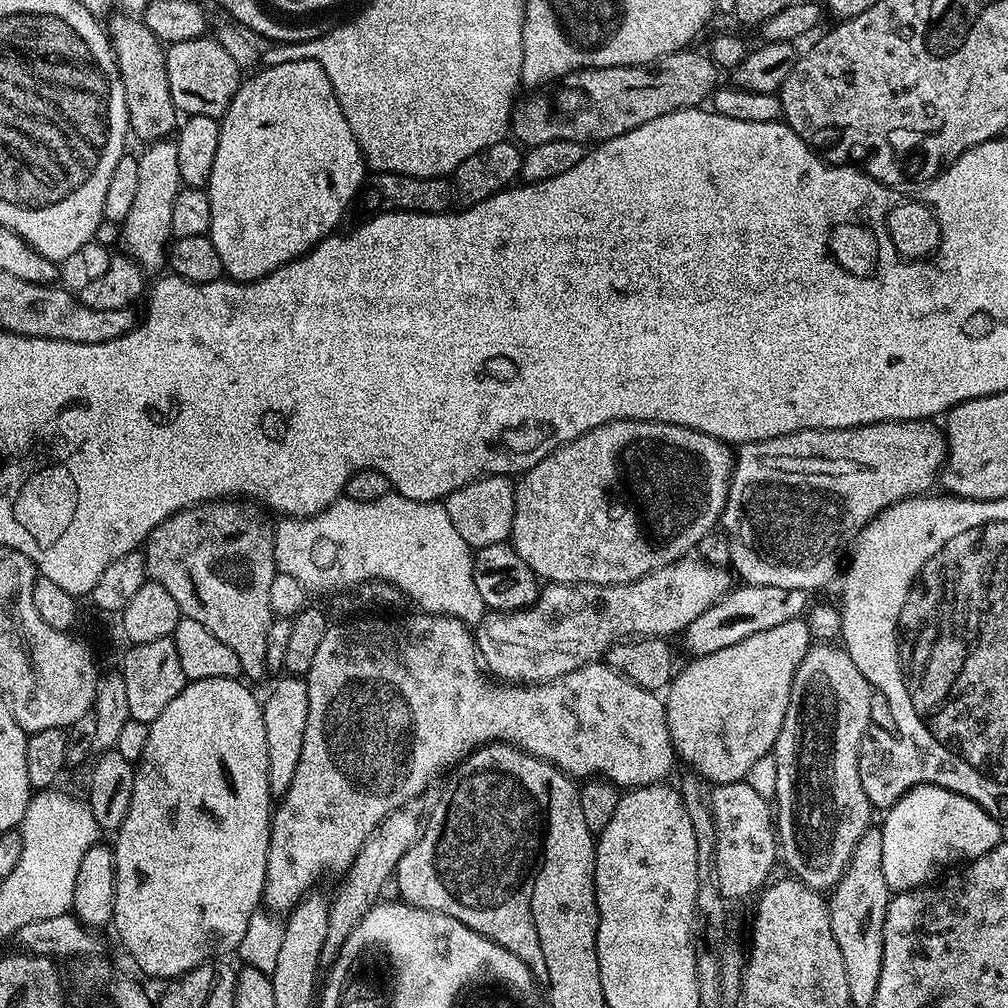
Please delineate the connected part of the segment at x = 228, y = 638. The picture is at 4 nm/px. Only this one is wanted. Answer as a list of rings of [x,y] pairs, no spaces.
[[[232,498],[197,504],[166,518],[142,545],[149,580],[158,582],[158,586],[174,597],[181,617],[202,622],[214,638],[226,642],[238,654],[241,673],[248,675],[249,681],[260,680],[268,672],[266,634],[270,634],[274,619],[270,610],[270,582],[274,582],[278,571],[274,558],[274,524],[263,514],[255,503],[237,502]]]

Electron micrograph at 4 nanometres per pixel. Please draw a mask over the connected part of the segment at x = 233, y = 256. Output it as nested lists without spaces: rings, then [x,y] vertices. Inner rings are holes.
[[[299,60],[298,62],[282,62],[278,66],[261,67],[257,76],[243,81],[234,94],[226,114],[219,117],[220,133],[218,134],[218,155],[214,157],[214,170],[210,170],[210,182],[206,189],[210,198],[210,214],[212,215],[212,231],[214,250],[218,250],[218,258],[222,258],[225,273],[231,279],[241,282],[261,280],[269,276],[274,270],[286,266],[291,260],[304,256],[320,241],[333,235],[348,207],[353,207],[360,191],[360,185],[366,179],[366,165],[364,156],[360,153],[360,144],[350,130],[350,122],[346,122],[346,114],[342,114],[342,106],[334,94],[334,86],[330,86],[330,78],[326,78],[326,70],[318,66],[313,60]]]

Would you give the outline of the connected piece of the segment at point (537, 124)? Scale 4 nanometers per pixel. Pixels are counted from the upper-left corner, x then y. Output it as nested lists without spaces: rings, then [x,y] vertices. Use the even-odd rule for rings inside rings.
[[[692,51],[672,52],[647,66],[583,68],[572,72],[564,77],[553,96],[528,94],[525,100],[517,99],[512,109],[511,135],[516,135],[515,139],[524,146],[555,140],[603,142],[662,114],[701,107],[721,83],[722,72],[703,51]]]

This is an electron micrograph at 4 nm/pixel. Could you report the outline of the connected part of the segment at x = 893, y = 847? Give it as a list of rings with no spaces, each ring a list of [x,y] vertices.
[[[921,784],[920,792],[911,789],[912,796],[905,794],[908,800],[904,798],[904,804],[897,802],[892,809],[887,809],[882,820],[888,823],[888,828],[880,828],[882,836],[882,869],[884,879],[890,891],[893,893],[905,892],[908,889],[914,889],[924,884],[935,881],[946,869],[968,863],[970,860],[977,860],[982,854],[988,853],[994,848],[992,840],[1001,843],[1001,839],[996,834],[1004,834],[1004,832],[996,832],[1001,827],[997,820],[986,814],[984,810],[976,802],[965,795],[960,795],[954,791],[948,791],[945,788],[941,792],[936,792],[933,784]]]

